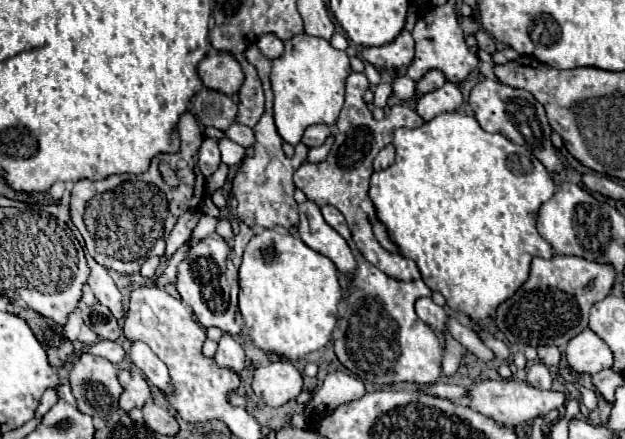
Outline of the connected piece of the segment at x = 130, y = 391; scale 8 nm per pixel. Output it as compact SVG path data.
M124 368L120 370L118 378L120 378L120 384L124 386L124 394L120 396L120 408L124 412L130 412L132 408L142 408L146 400L152 398L150 386L140 372L132 372Z

